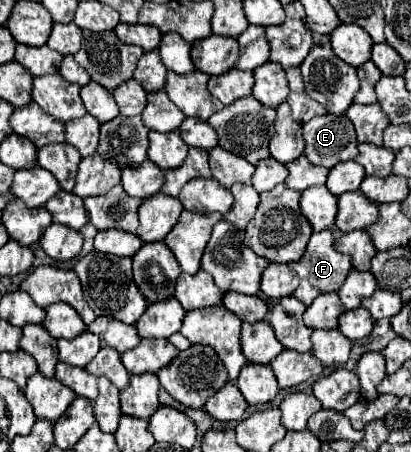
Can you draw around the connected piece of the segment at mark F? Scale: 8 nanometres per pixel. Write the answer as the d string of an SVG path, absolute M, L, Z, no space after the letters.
M321 231L311 235L307 251L299 261L299 267L301 283L293 295L301 303L311 305L317 295L339 289L351 269L351 261L349 255L343 255L333 249L333 233Z

